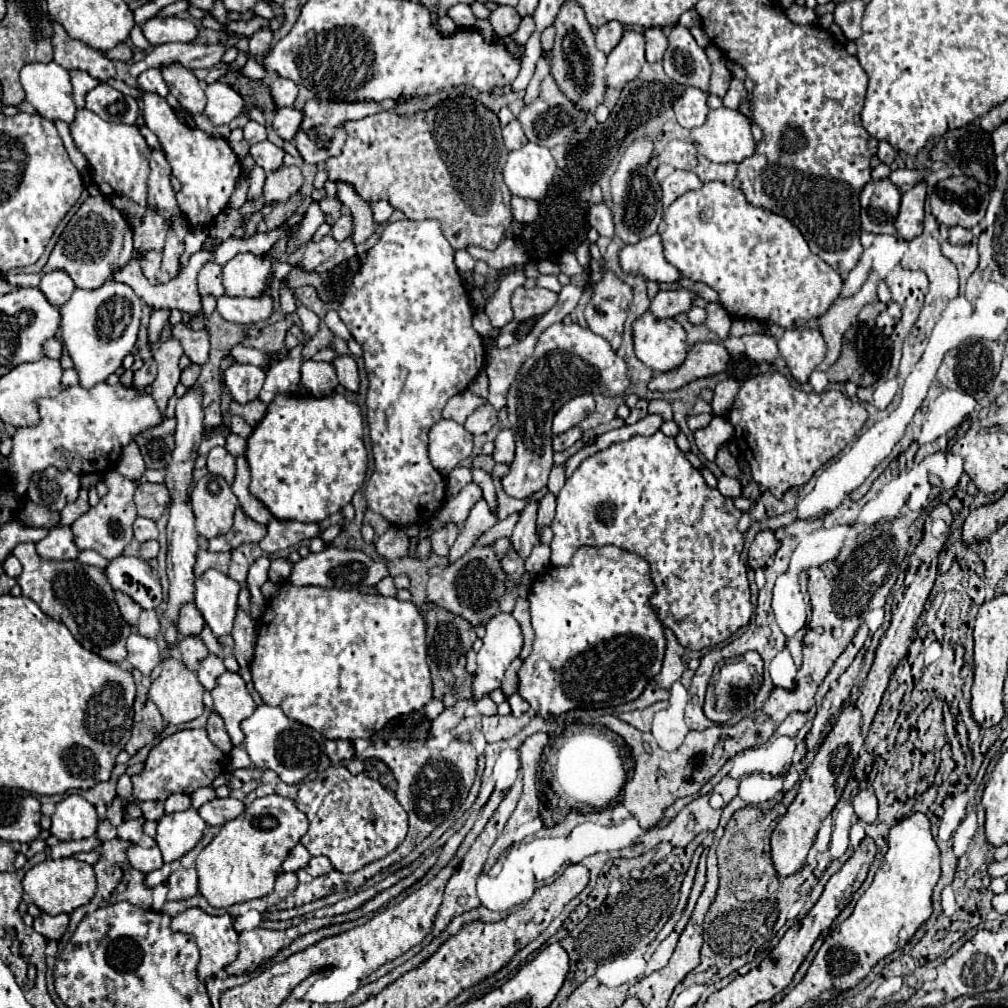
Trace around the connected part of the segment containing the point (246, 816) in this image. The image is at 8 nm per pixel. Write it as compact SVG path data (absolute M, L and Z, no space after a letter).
M266 795L246 807L234 821L222 825L210 845L196 859L198 891L212 907L230 907L274 891L276 875L290 849L308 831L308 817L288 797Z

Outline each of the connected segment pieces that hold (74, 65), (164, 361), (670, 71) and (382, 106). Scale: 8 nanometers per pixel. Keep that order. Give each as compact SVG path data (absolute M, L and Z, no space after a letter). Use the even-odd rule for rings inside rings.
M54 23L54 61L58 65L62 65L66 71L86 71L90 77L106 81L112 79L116 75L114 63L110 59L104 57L104 53L84 45L78 39L72 39L64 27L60 27L60 23Z
M168 339L154 351L158 375L152 383L152 397L156 399L160 411L166 409L166 401L174 395L174 387L180 381L178 359L182 357L182 353L184 351L182 351L182 345L178 339Z
M674 25L672 33L668 35L668 49L664 53L664 71L676 83L708 91L710 61L704 49L698 47L690 31L682 25Z
M308 101L304 107L304 121L300 125L300 131L294 139L302 159L306 163L324 163L330 157L340 155L344 141L346 141L346 131L344 131L344 123L346 121L354 121L354 119L364 119L368 115L386 111L386 109L394 109L400 103L396 101L384 101L384 103L328 103L328 101Z

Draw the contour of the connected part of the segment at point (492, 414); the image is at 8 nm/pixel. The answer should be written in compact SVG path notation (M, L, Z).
M484 405L476 409L472 415L468 415L464 427L472 435L482 435L482 433L488 433L494 423L496 423L496 409L492 405Z

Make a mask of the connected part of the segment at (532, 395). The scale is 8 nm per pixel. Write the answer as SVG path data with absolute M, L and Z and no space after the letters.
M556 323L548 327L536 345L532 357L520 367L510 391L508 391L508 415L512 431L516 435L516 457L510 463L510 473L502 477L502 487L506 495L516 499L526 499L538 493L548 483L548 473L554 465L552 461L552 417L554 413L572 397L584 393L600 393L604 379L604 395L616 397L624 395L630 387L628 365L612 351L610 343L600 335L584 329L576 323L564 325Z

